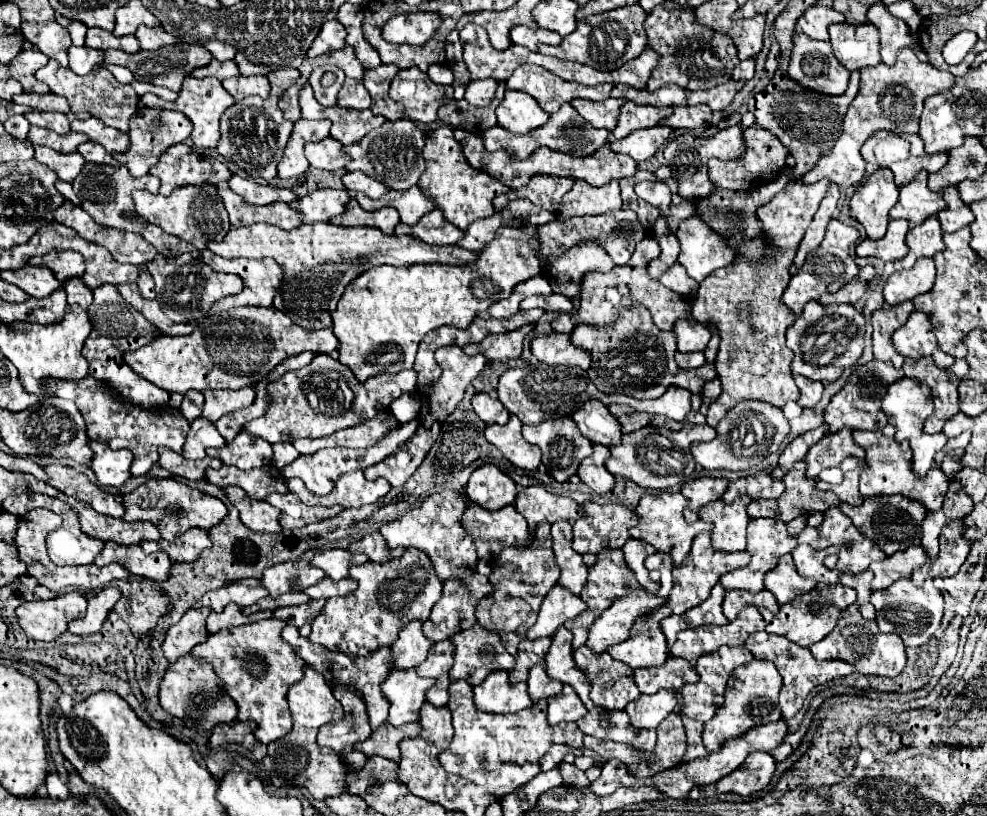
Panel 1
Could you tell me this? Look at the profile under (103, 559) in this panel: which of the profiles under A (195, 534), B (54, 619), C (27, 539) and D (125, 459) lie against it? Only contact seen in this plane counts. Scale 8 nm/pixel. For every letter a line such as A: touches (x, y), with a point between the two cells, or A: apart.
A: touches (167, 554)
B: apart
C: touches (111, 563)
D: apart

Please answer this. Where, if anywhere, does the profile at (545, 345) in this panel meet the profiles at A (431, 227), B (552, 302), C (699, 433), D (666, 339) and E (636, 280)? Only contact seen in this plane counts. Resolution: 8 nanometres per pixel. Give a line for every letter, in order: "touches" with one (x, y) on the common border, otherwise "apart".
A: apart
B: apart
C: apart
D: touches (582, 348)
E: touches (561, 333)

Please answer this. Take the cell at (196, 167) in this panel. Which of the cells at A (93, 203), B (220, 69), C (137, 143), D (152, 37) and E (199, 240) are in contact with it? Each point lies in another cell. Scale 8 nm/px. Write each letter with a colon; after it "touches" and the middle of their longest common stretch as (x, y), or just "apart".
A: touches (158, 179)
B: apart
C: touches (163, 152)
D: apart
E: touches (189, 184)

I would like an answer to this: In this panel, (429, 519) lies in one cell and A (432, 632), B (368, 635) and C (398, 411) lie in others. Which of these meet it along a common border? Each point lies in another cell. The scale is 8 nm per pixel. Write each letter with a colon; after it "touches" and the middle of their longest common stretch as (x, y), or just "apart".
A: touches (459, 576)
B: touches (429, 558)
C: apart

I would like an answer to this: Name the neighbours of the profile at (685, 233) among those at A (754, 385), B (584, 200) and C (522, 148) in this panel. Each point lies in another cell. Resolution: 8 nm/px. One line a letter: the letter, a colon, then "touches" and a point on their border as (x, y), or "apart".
A: touches (718, 268)
B: apart
C: apart

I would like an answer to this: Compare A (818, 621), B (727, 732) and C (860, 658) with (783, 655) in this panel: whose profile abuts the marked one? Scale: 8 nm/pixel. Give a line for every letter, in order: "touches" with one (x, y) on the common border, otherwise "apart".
A: touches (786, 639)
B: touches (782, 682)
C: touches (832, 659)

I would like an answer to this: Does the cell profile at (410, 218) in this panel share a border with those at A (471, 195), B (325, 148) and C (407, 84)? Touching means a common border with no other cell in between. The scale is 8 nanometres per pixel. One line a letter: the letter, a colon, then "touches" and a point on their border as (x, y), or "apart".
A: touches (425, 195)
B: apart
C: apart

